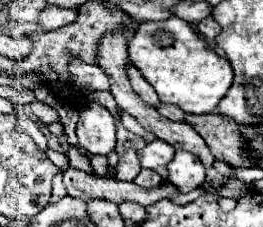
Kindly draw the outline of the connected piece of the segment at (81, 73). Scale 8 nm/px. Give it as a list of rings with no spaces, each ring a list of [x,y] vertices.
[[[74,60],[72,76],[76,76],[76,84],[80,84],[80,88],[84,88],[84,92],[94,92],[94,90],[110,92],[110,80],[100,66],[92,66],[92,64]]]

